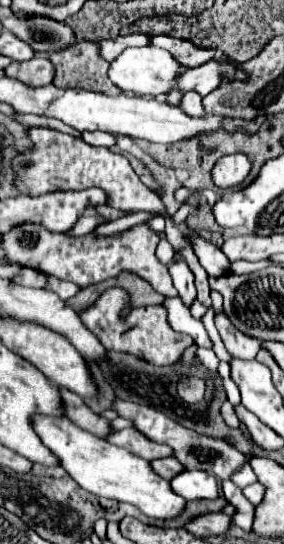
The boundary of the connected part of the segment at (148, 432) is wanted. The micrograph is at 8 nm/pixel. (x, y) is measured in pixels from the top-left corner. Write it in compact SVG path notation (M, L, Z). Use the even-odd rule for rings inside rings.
M119 399L113 401L111 409L123 419L131 419L133 427L137 431L141 431L145 437L149 437L151 441L169 445L173 449L173 457L179 463L183 463L185 469L201 469L201 471L209 471L209 473L217 475L217 479L229 479L231 473L245 463L245 455L239 453L235 447L231 447L225 439L211 439L211 437L199 435L191 429L181 427L177 421L169 419L167 415L163 415L159 411L151 411L149 407L141 407L141 405L133 405L133 403L121 403Z

